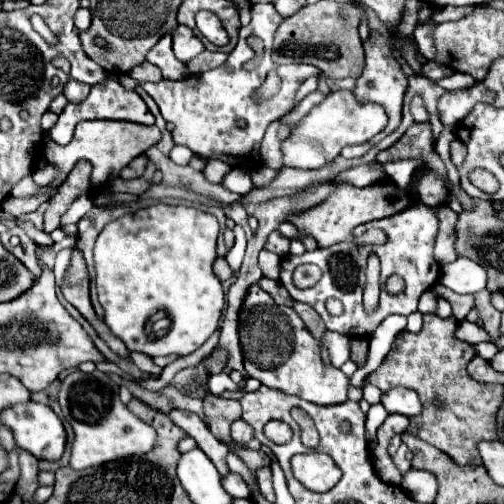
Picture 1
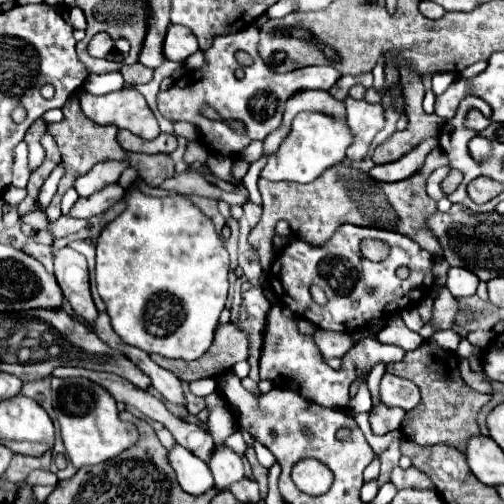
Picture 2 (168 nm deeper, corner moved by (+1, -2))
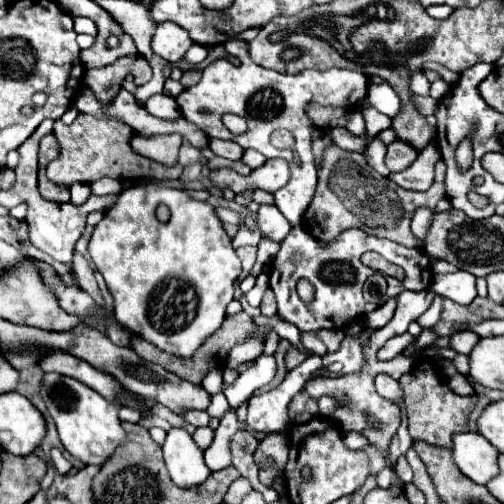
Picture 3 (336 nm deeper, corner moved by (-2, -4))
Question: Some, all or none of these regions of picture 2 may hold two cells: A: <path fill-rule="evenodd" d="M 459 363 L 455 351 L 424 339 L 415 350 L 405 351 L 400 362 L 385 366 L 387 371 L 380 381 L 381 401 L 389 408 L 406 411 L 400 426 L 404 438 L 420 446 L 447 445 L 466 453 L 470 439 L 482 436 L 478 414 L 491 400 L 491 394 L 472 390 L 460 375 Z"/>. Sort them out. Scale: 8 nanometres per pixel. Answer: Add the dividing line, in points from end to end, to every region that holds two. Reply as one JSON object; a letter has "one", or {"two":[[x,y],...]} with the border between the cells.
{"A":{"two":[[386,372],[406,377],[418,388],[419,401],[406,411]]}}

